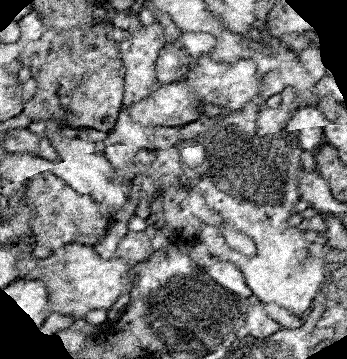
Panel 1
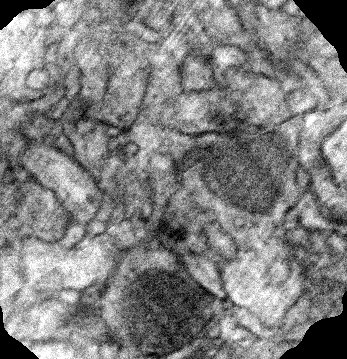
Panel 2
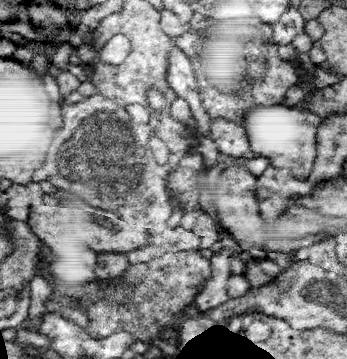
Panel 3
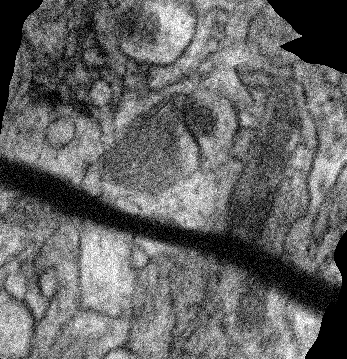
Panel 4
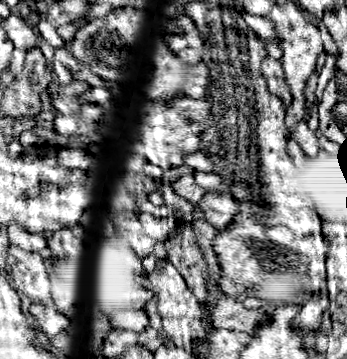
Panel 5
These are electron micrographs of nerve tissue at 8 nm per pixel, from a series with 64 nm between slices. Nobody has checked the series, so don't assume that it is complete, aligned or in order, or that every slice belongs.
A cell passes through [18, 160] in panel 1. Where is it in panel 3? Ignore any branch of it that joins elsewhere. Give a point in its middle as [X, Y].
[237, 206]

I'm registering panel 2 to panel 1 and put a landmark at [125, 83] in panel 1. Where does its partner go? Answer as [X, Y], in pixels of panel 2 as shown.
[148, 83]

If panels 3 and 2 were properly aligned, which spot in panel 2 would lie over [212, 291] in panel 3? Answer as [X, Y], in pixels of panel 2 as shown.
[95, 98]

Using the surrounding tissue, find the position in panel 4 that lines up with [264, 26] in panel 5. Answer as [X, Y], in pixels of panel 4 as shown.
[314, 115]

